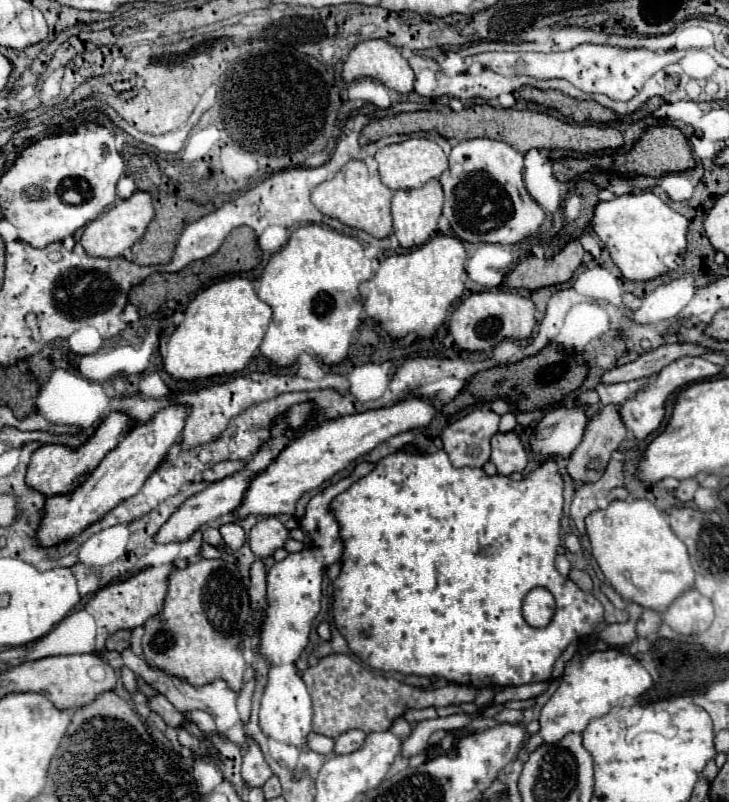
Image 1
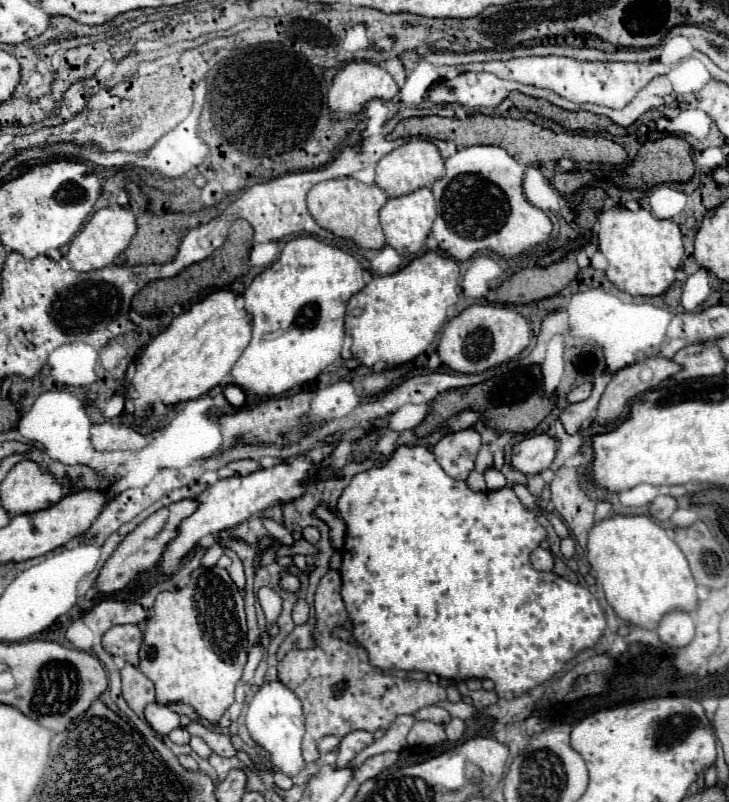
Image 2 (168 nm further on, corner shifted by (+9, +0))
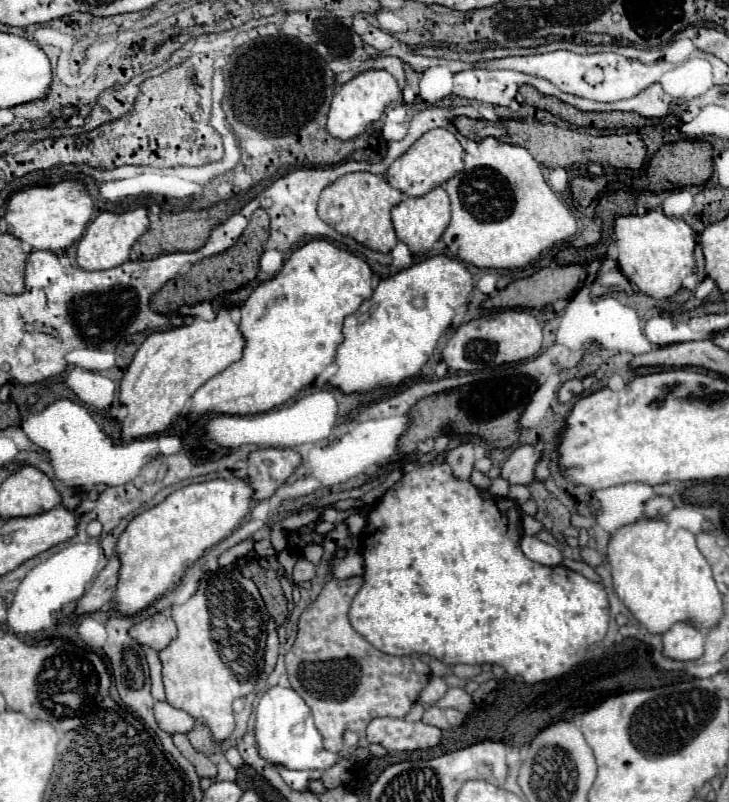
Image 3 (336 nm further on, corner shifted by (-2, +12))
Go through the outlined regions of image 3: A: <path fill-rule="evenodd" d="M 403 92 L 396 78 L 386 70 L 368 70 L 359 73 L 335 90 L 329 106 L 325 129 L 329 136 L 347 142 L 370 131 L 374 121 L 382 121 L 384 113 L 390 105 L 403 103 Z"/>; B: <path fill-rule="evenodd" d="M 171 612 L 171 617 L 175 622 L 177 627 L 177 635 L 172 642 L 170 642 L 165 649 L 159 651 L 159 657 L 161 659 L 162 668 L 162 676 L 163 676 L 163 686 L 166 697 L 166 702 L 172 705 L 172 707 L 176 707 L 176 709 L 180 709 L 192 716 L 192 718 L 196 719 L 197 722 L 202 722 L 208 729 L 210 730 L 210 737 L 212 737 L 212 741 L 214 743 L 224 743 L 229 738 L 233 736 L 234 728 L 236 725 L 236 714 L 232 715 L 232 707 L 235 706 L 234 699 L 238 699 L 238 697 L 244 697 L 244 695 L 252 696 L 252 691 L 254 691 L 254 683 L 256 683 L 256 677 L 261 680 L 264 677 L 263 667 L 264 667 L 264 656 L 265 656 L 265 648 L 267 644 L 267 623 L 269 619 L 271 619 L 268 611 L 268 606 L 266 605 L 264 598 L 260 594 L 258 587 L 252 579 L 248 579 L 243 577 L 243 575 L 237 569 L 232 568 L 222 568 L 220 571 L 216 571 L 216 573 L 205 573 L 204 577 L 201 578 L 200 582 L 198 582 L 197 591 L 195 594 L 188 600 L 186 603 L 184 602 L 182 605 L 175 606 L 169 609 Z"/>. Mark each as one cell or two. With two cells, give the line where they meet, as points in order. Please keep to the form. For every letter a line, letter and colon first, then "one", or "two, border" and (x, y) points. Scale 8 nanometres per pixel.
A: one
B: one

